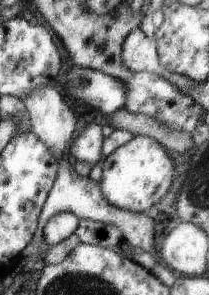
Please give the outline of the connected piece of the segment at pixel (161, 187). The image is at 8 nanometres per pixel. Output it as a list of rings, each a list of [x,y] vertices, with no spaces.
[[[144,135],[134,136],[116,148],[106,159],[103,159],[102,177],[99,181],[104,199],[120,209],[136,213],[147,210],[158,203],[170,189],[174,181],[175,163],[171,153],[156,139]]]

